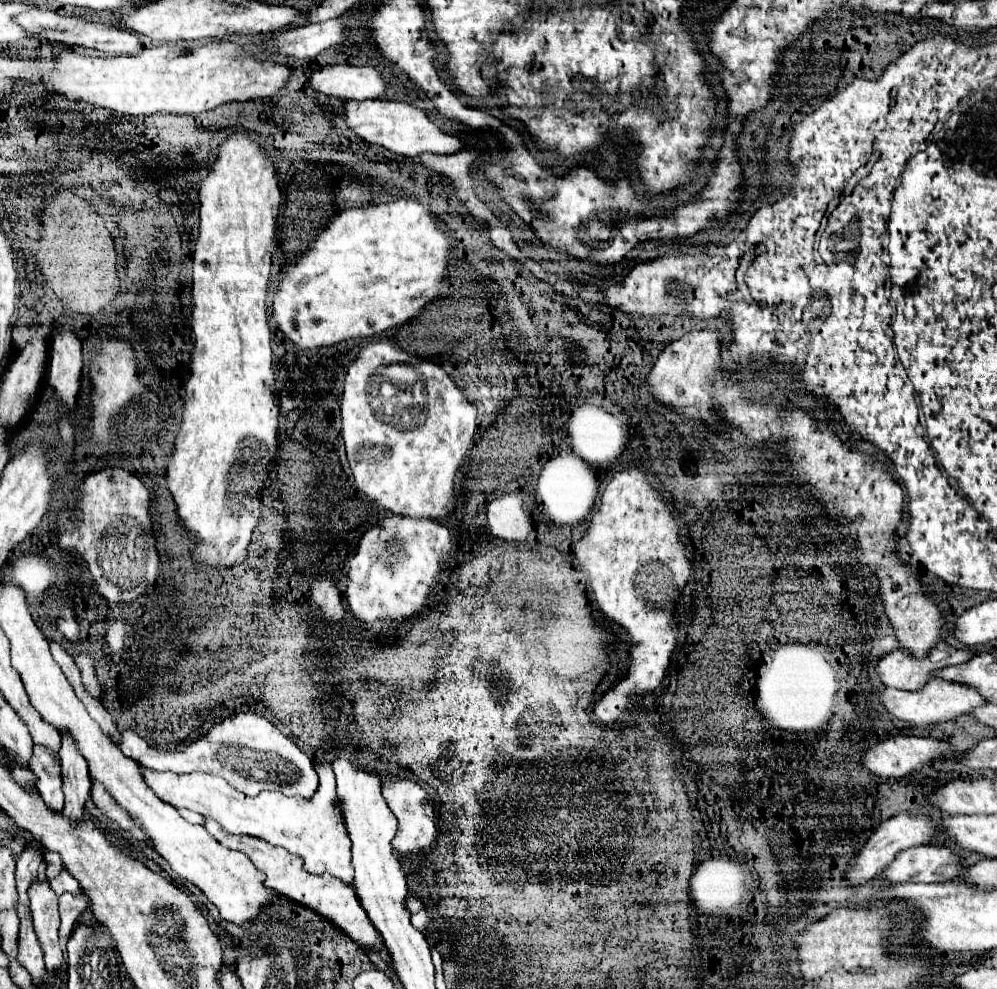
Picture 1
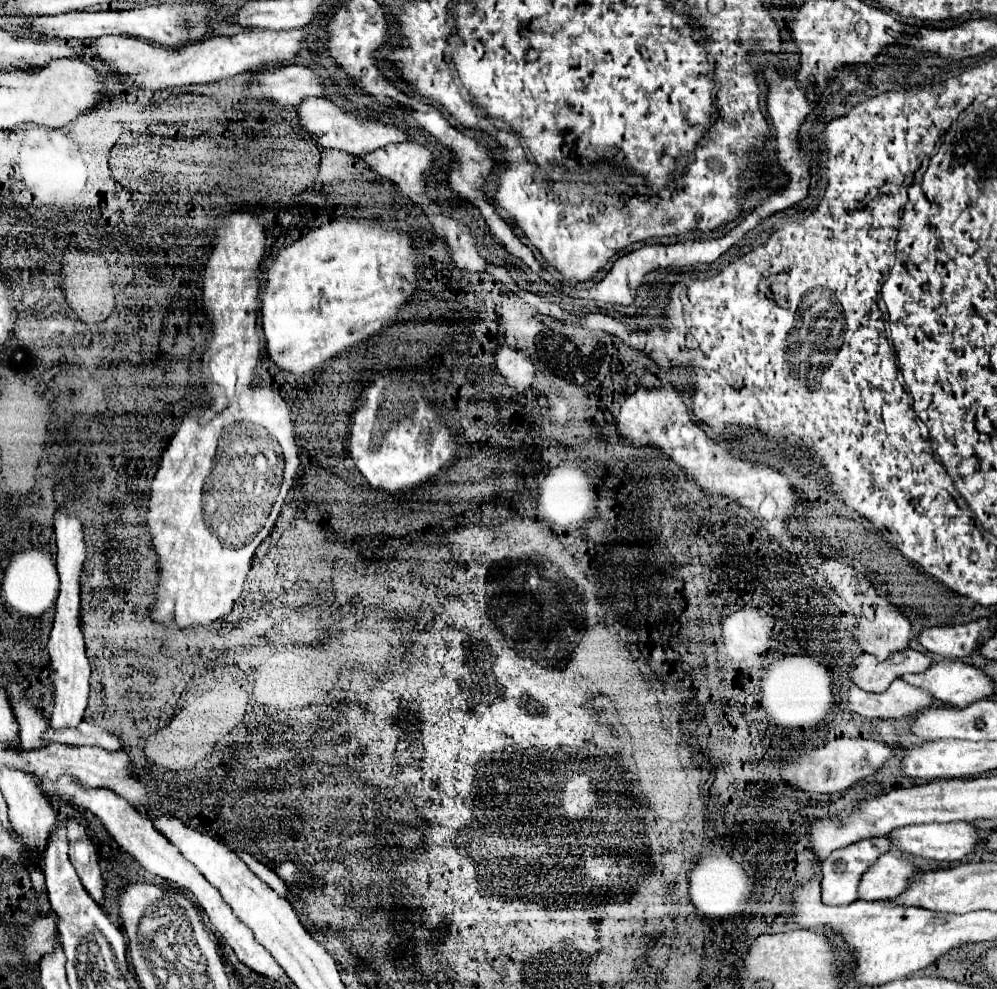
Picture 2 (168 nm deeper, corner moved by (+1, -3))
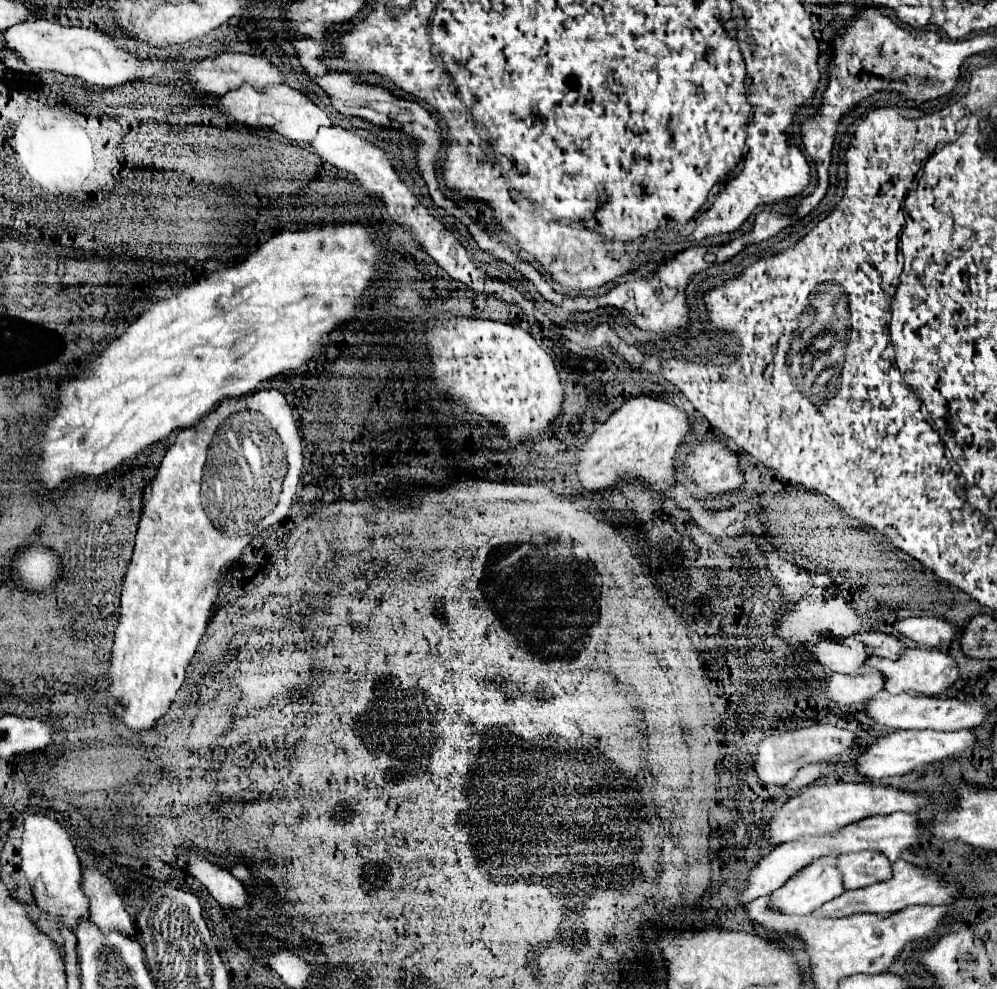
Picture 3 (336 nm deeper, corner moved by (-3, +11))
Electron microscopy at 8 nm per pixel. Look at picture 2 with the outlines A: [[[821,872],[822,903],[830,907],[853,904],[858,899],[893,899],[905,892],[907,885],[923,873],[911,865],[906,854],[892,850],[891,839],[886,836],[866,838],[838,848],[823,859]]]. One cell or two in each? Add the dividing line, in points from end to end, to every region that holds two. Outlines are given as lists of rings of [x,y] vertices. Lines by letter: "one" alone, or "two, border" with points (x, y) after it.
A: two, border (891, 850), (883, 853), (862, 874), (857, 887), (858, 898)

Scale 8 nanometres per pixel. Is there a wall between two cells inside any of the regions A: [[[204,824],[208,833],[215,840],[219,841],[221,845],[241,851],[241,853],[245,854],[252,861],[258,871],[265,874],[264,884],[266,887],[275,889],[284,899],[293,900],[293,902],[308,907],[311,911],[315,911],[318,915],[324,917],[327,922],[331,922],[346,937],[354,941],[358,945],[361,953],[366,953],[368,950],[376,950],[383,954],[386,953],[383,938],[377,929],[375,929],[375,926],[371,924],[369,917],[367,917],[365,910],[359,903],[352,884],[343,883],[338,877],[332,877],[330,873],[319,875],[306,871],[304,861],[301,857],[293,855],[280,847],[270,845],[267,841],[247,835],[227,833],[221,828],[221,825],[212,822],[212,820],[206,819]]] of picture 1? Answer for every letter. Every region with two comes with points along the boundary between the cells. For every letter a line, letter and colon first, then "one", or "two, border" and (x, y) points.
A: one

